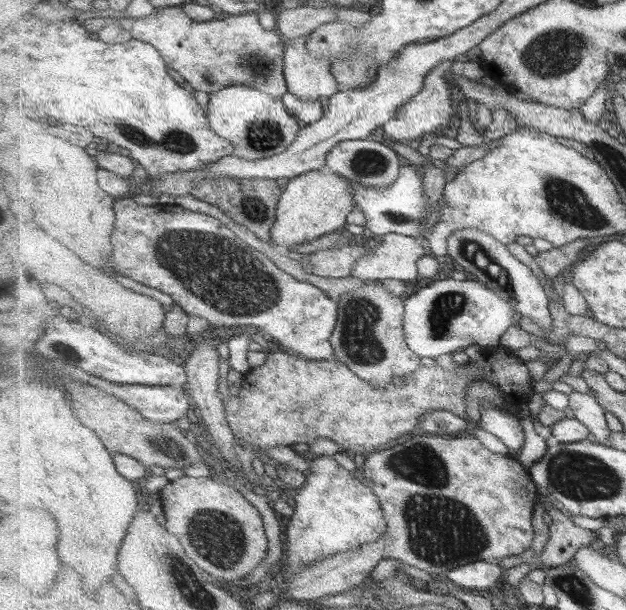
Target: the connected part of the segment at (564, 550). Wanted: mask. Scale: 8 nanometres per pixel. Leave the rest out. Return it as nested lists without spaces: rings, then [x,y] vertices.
[[[551,509],[548,515],[552,518],[550,540],[539,558],[530,560],[530,564],[520,564],[508,571],[510,585],[519,589],[525,575],[535,569],[559,570],[567,561],[589,544],[599,544],[597,532],[579,527],[573,519],[563,515],[559,509]]]

